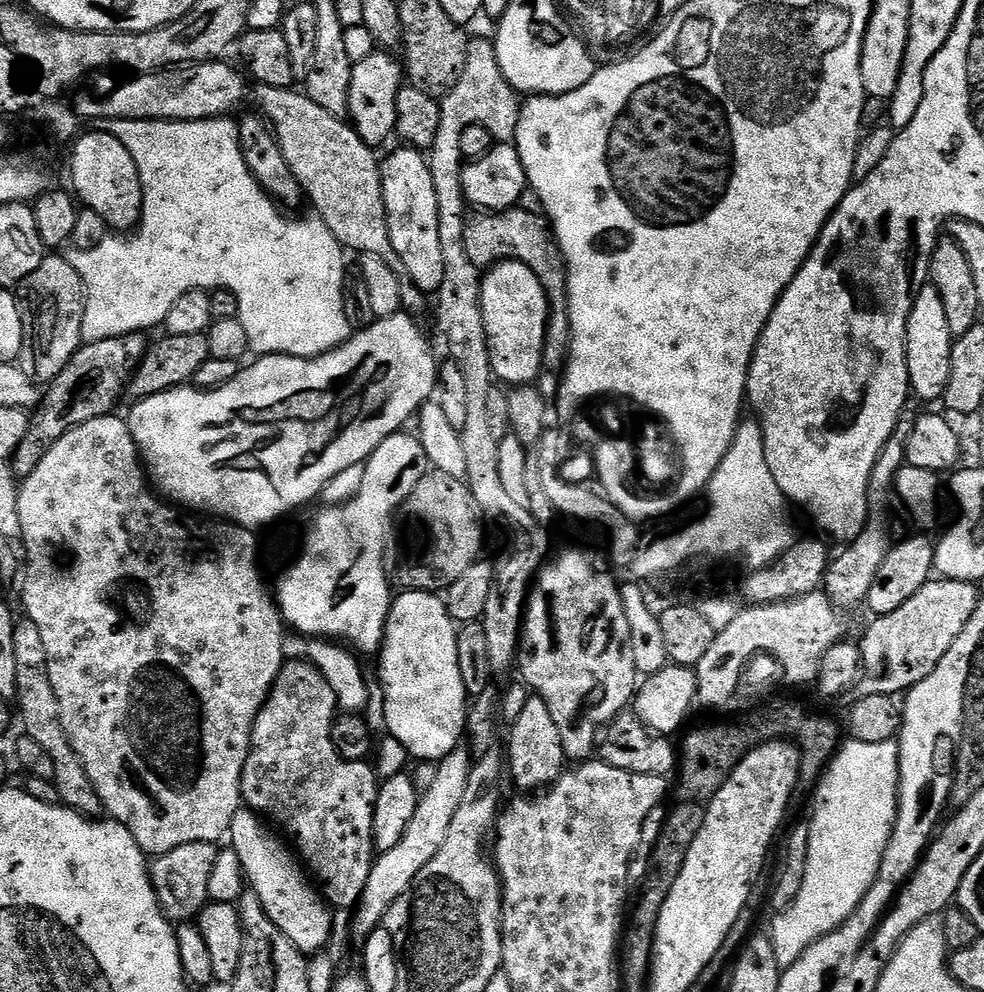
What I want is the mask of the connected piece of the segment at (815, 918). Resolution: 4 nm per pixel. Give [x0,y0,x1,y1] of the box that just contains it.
[770,739,900,969]

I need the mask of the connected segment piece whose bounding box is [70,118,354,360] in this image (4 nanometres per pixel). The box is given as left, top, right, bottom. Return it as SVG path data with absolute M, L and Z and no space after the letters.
M221 118L219 120L94 120L90 124L91 131L105 132L114 138L118 138L118 142L122 142L122 146L126 146L126 150L130 150L130 158L134 158L134 166L138 168L138 178L142 186L142 210L140 211L140 222L138 227L131 234L125 235L124 240L120 244L120 252L104 252L105 250L82 250L81 252L73 251L70 259L74 270L78 270L78 278L80 286L84 290L84 317L82 318L82 334L81 341L98 342L106 338L114 338L115 336L129 336L132 332L144 332L148 328L160 328L163 325L166 314L170 314L170 310L174 307L174 302L178 302L178 298L182 298L182 294L190 294L191 292L207 292L209 294L216 291L217 288L226 290L234 296L238 302L237 317L242 322L242 330L246 330L246 342L248 343L249 353L255 354L257 357L262 356L297 356L298 358L310 359L312 356L321 356L330 350L334 350L338 345L348 341L348 337L353 335L354 329L350 326L350 322L346 322L346 310L344 309L344 285L346 283L346 271L344 272L344 255L346 249L343 244L338 242L338 238L334 238L334 234L330 234L330 226L326 226L326 222L322 222L320 217L315 214L309 214L305 220L291 220L288 215L282 211L281 205L277 204L263 186L254 178L254 174L250 174L250 170L246 166L246 158L242 158L242 146L240 145L240 130L237 121L232 118Z

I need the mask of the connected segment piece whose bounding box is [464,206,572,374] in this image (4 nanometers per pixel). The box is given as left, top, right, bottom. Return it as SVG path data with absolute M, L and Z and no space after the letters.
M517 206L504 212L481 211L472 214L476 216L469 215L464 221L464 245L466 258L470 258L478 269L487 270L501 260L517 260L538 274L548 299L543 369L560 374L566 367L568 350L572 346L572 327L568 317L568 269L564 267L564 256L560 253L551 223L537 212L527 212L524 206Z

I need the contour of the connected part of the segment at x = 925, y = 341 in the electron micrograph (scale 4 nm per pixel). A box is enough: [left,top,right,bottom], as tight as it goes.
[904,282,954,401]

